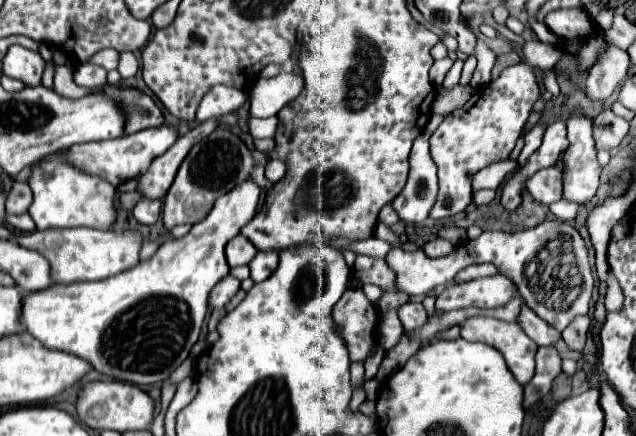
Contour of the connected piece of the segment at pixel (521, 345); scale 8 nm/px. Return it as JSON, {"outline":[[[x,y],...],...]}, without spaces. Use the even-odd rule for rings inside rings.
{"outline":[[[470,317],[460,325],[460,337],[466,341],[482,341],[498,349],[520,385],[526,385],[534,377],[534,355],[538,347],[518,323]]]}

